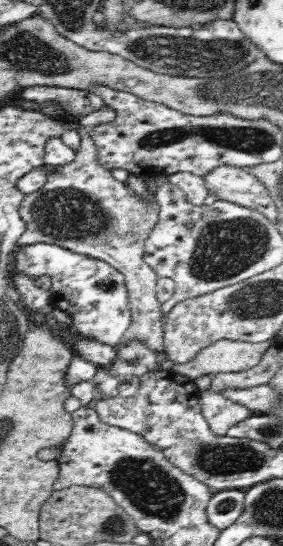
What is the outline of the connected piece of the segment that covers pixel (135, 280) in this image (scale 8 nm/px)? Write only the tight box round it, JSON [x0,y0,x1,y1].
[19,121,166,354]

